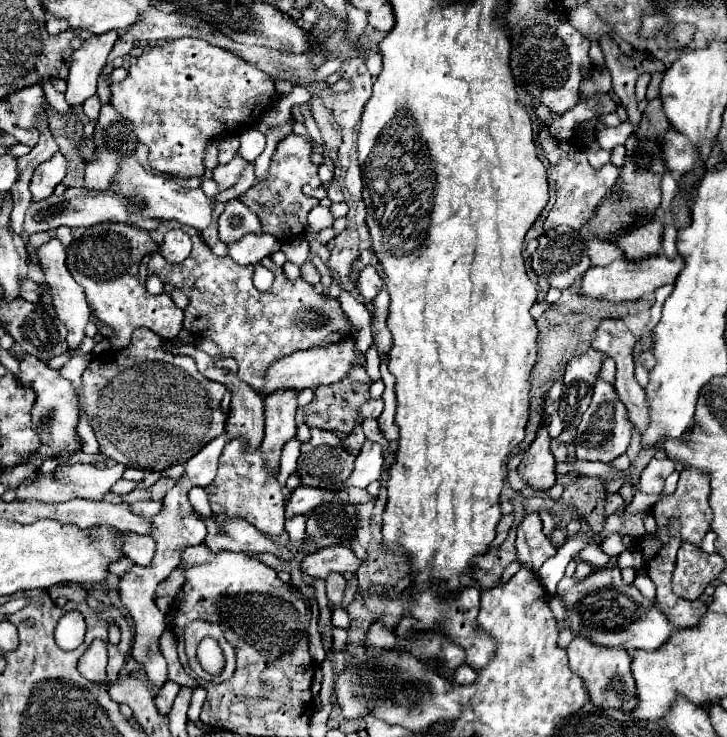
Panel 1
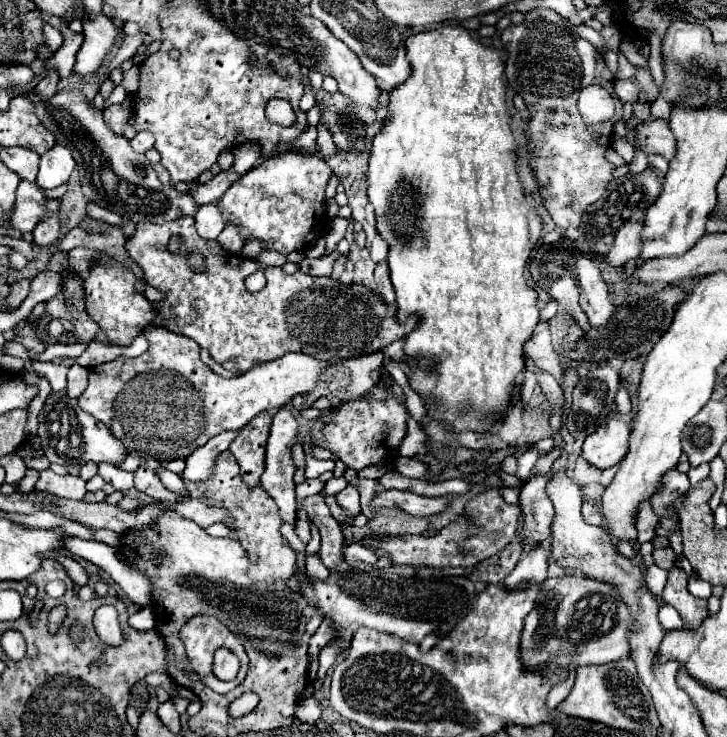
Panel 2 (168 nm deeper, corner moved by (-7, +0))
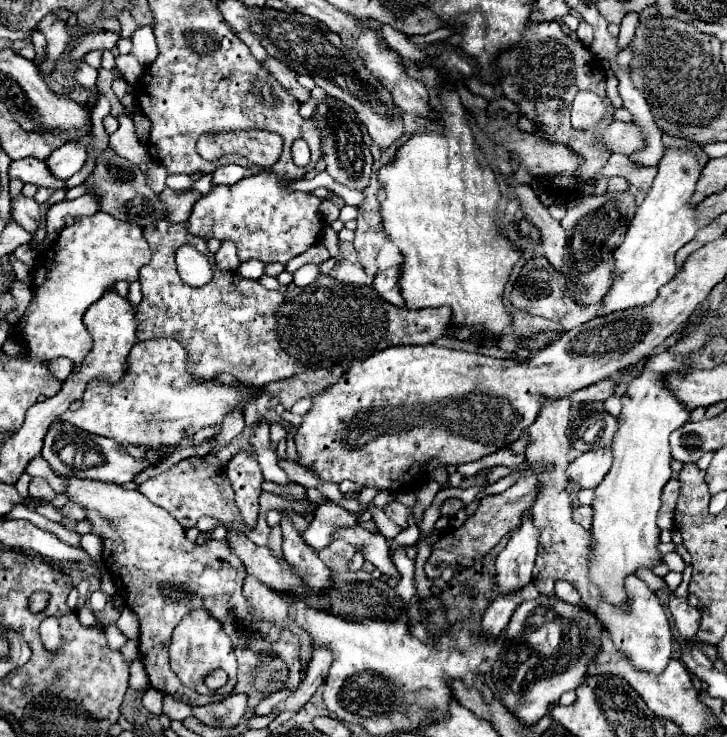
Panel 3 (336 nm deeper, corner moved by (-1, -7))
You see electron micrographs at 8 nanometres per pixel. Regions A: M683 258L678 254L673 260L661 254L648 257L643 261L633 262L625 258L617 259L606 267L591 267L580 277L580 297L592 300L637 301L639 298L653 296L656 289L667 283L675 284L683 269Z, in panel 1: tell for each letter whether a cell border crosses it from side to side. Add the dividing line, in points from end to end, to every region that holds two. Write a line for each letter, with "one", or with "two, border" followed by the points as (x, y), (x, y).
A: one

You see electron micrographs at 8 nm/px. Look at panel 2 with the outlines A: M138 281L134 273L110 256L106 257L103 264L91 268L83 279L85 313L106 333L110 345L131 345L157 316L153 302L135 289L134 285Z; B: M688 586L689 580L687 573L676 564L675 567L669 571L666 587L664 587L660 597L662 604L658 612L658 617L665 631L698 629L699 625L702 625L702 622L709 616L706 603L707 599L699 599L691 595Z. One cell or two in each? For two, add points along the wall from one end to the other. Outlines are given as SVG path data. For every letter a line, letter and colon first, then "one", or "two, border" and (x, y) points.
A: one
B: two, border (662, 603), (669, 604), (689, 629)

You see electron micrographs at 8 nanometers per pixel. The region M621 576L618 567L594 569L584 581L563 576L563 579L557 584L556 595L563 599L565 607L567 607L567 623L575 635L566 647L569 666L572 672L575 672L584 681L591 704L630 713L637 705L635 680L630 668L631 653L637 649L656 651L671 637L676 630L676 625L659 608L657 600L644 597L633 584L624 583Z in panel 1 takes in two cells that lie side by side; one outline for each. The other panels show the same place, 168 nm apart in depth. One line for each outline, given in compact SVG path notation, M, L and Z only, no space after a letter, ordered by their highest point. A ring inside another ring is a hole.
M618 567L594 569L584 581L563 576L556 595L567 607L567 623L574 635L587 637L592 644L604 648L621 648L630 653L637 649L656 651L671 637L676 625L659 608L657 600L644 597L633 584L624 583L621 576Z
M575 635L566 647L569 666L572 672L584 681L588 698L592 705L615 708L623 712L632 712L637 705L635 700L635 680L631 674L632 654L621 648L604 648L592 644L587 637Z

